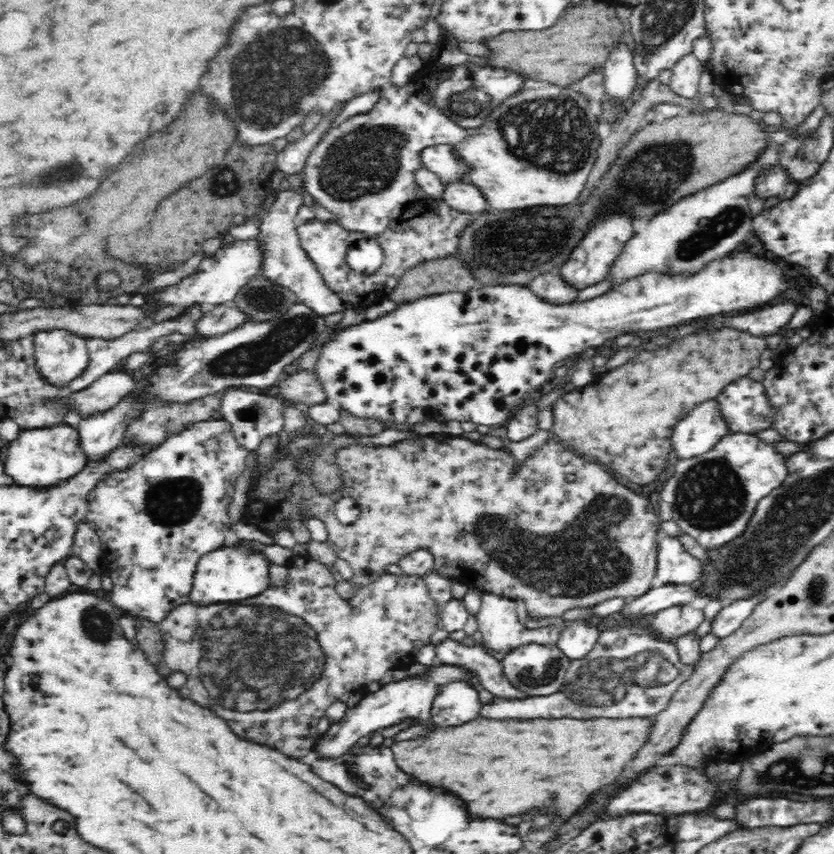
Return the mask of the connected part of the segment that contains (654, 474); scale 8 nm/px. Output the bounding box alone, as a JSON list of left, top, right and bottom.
[549,326,770,484]

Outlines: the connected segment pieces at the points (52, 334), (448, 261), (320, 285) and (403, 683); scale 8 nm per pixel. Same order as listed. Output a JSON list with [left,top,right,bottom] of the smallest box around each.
[[34,329,89,385],[387,256,476,303],[256,191,346,316],[314,662,492,758]]

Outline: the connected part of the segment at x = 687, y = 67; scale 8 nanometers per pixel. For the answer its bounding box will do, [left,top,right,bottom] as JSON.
[669,52,704,98]

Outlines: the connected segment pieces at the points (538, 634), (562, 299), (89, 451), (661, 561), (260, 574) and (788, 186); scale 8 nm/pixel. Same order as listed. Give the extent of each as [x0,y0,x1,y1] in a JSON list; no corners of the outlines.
[[476,591,561,652],[528,274,579,305],[77,397,138,466],[652,536,700,587],[188,544,270,606],[756,165,798,200]]

